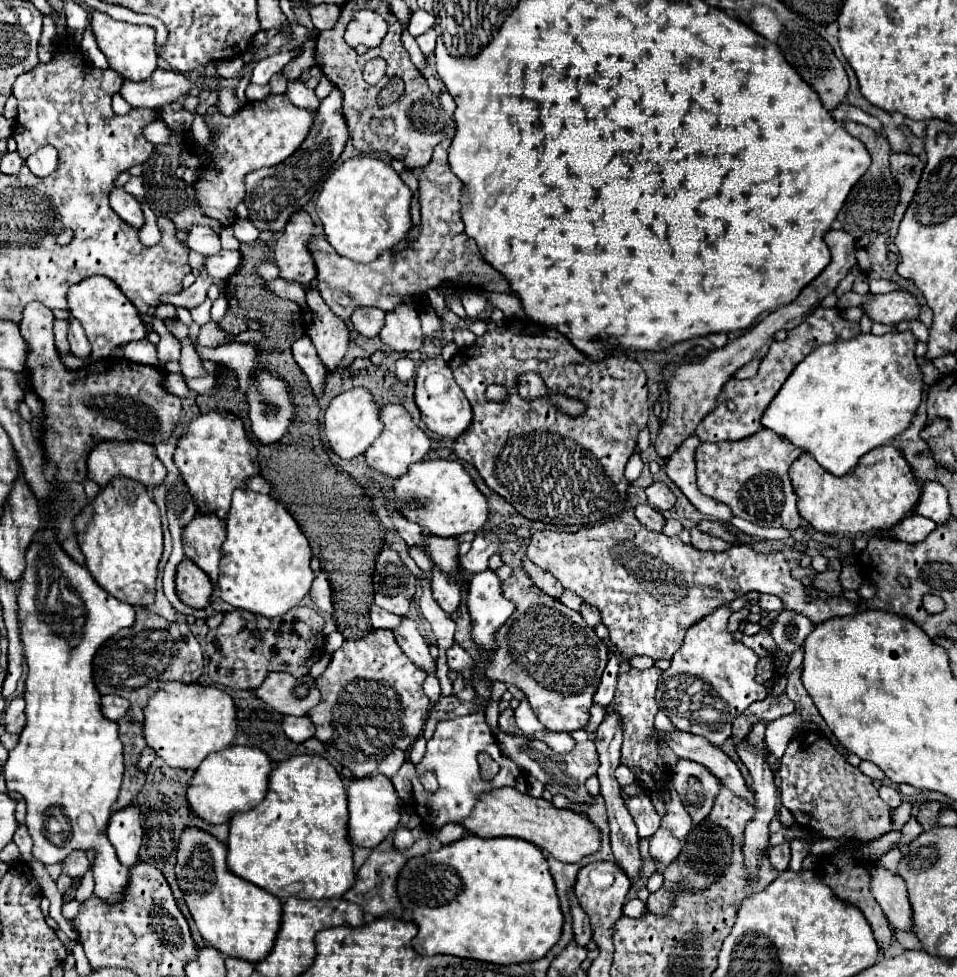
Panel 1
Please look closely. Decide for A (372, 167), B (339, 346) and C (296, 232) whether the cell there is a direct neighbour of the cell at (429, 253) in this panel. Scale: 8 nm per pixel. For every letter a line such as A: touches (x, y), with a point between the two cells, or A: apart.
A: touches (348, 257)
B: touches (328, 305)
C: touches (311, 259)

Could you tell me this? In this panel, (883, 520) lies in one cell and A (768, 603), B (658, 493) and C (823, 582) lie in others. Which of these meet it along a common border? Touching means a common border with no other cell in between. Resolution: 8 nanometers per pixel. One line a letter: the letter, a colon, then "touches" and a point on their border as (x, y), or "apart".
A: apart
B: apart
C: apart

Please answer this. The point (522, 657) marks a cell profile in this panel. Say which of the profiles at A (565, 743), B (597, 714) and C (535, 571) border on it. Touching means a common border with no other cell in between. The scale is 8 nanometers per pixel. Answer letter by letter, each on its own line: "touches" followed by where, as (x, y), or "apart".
A: touches (556, 731)
B: touches (588, 717)
C: touches (538, 587)

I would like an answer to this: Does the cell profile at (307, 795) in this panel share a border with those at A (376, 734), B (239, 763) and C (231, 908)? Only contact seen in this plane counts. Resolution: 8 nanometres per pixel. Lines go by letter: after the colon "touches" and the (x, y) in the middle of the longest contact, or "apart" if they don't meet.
A: touches (331, 760)
B: touches (260, 801)
C: touches (248, 881)

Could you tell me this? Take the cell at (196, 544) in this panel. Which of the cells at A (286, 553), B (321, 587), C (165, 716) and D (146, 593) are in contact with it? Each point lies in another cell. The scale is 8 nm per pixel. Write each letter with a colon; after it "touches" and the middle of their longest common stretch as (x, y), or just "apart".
A: touches (221, 552)
B: apart
C: apart
D: apart

